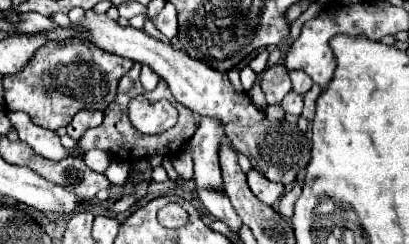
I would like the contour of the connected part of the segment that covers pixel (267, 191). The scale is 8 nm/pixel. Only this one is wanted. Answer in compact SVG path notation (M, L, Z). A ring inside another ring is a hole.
M251 170L247 174L247 182L249 182L249 188L251 192L265 204L269 206L275 206L277 200L283 196L283 190L285 186L283 184L275 184L275 182L269 182L265 176L261 176L257 170Z

